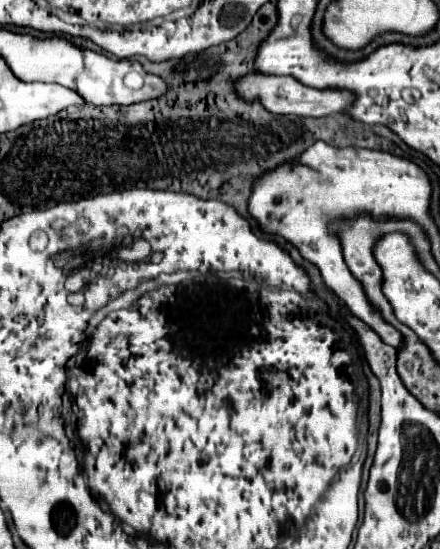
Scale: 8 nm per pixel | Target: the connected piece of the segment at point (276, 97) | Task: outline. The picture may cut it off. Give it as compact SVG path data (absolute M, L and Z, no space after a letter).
M249 73L249 75L239 77L235 81L235 91L247 103L259 101L273 115L301 115L301 117L333 115L333 113L341 113L343 109L347 109L353 101L353 95L347 91L335 91L335 89L319 91L319 89L313 89L313 87L307 87L295 81L293 77L267 77L259 73Z

